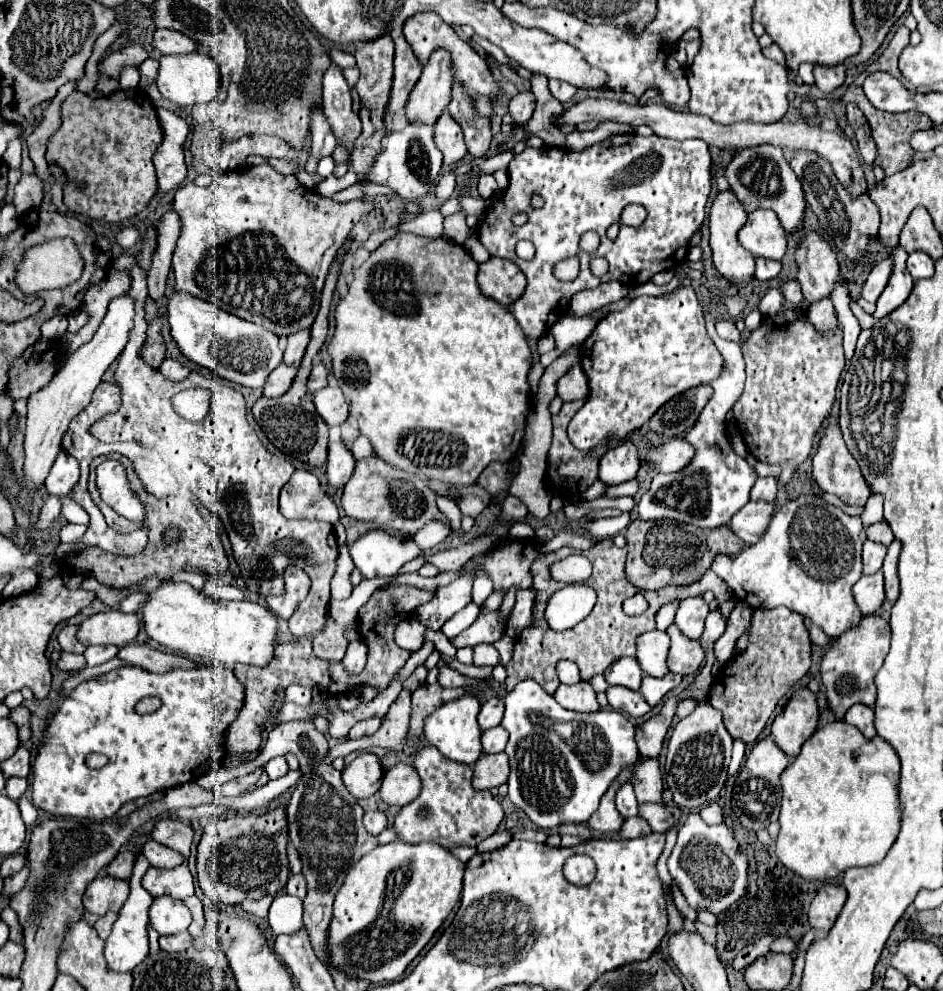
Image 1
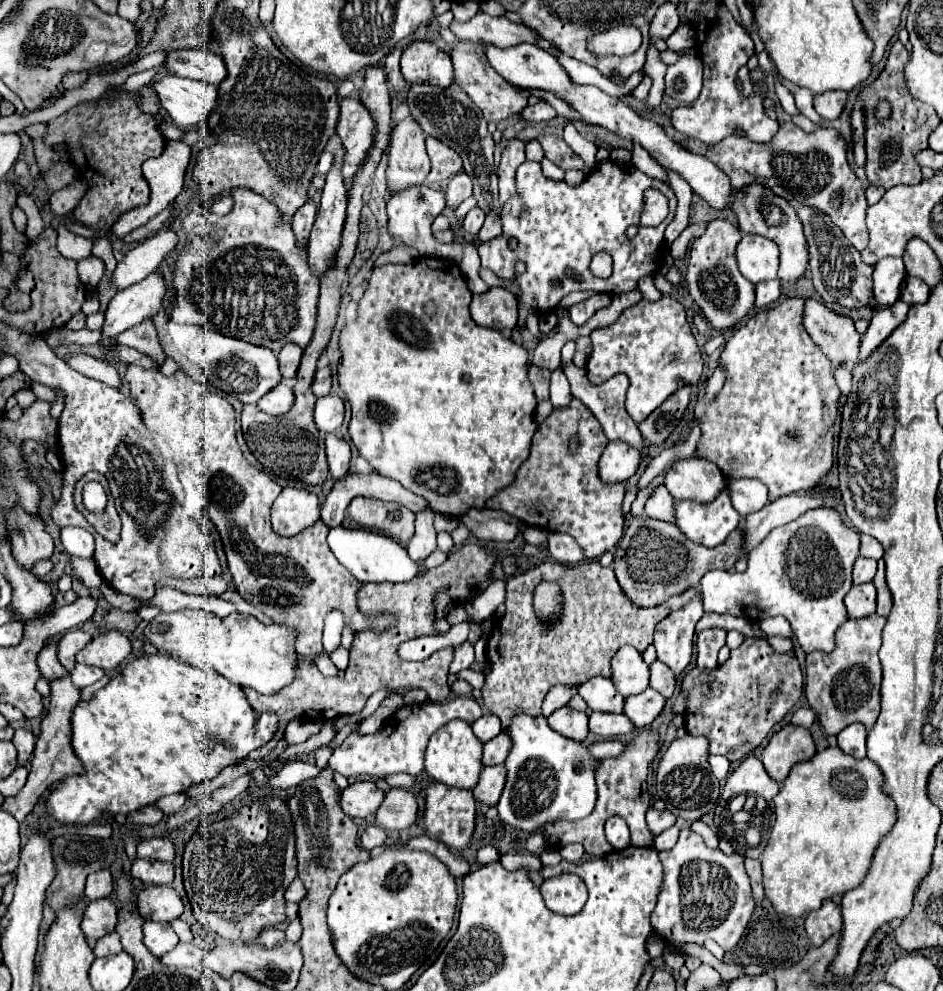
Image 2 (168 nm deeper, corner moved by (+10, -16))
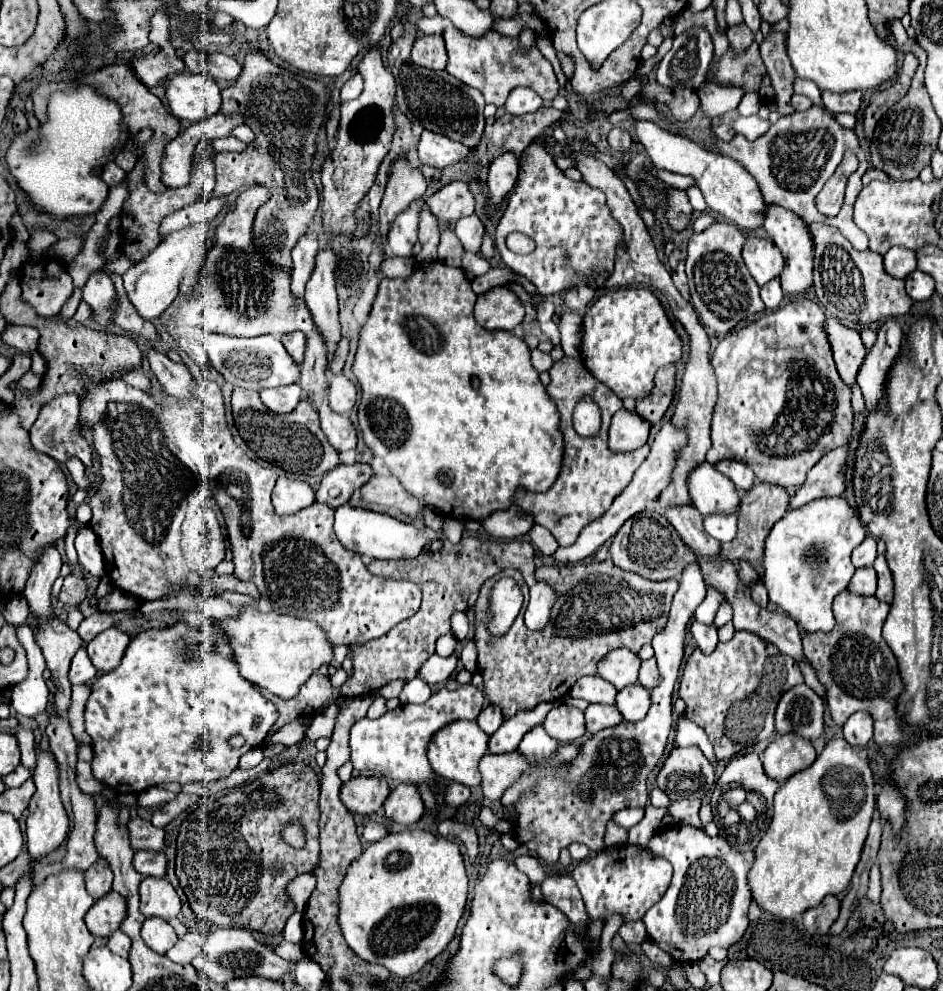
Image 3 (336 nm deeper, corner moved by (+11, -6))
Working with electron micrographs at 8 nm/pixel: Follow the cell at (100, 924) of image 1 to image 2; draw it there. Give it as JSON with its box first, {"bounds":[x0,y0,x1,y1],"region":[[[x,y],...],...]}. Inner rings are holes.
{"bounds":[95,932,123,958],"region":[[[111,932],[111,934],[107,934],[107,936],[103,936],[103,938],[97,940],[97,946],[95,946],[95,956],[97,958],[119,954],[119,952],[123,952],[123,948],[121,948],[117,932]]]}

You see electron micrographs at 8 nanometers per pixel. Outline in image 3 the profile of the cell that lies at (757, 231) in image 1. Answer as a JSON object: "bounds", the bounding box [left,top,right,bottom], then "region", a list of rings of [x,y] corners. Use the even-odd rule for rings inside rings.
{"bounds":[742,238,784,286],"region":[[[746,238],[742,258],[758,286],[764,286],[768,280],[780,276],[784,266],[784,258],[778,246],[766,238]]]}

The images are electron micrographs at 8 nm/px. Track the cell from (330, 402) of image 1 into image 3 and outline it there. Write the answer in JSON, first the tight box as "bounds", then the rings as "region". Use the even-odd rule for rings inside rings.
{"bounds":[328,376,356,414],"region":[[[328,376],[328,404],[334,412],[348,414],[356,404],[356,386],[346,376]]]}

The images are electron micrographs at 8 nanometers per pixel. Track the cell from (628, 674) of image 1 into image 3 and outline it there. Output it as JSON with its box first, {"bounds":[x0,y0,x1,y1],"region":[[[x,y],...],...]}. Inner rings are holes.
{"bounds":[570,676,616,704],"region":[[[582,676],[572,688],[570,696],[572,698],[582,698],[586,702],[602,702],[602,704],[614,704],[616,702],[616,688],[606,682],[600,676]]]}

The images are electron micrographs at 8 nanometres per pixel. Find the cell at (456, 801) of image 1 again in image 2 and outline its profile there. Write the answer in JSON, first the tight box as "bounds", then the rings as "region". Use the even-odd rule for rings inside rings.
{"bounds":[421,782,475,848],"region":[[[433,782],[427,790],[427,798],[425,798],[425,814],[421,818],[421,824],[427,832],[427,836],[445,842],[447,846],[453,848],[465,848],[471,840],[473,828],[475,828],[475,800],[473,794],[469,790],[461,790],[461,788],[449,788],[445,784]]]}

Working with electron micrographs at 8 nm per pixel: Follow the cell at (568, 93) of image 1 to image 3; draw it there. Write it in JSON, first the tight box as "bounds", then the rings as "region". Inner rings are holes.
{"bounds":[504,88,544,116],"region":[[[514,88],[510,92],[510,98],[506,100],[504,108],[506,108],[506,112],[510,112],[514,116],[520,116],[520,114],[526,114],[526,112],[540,110],[542,102],[544,100],[534,90],[530,90],[530,88]]]}

